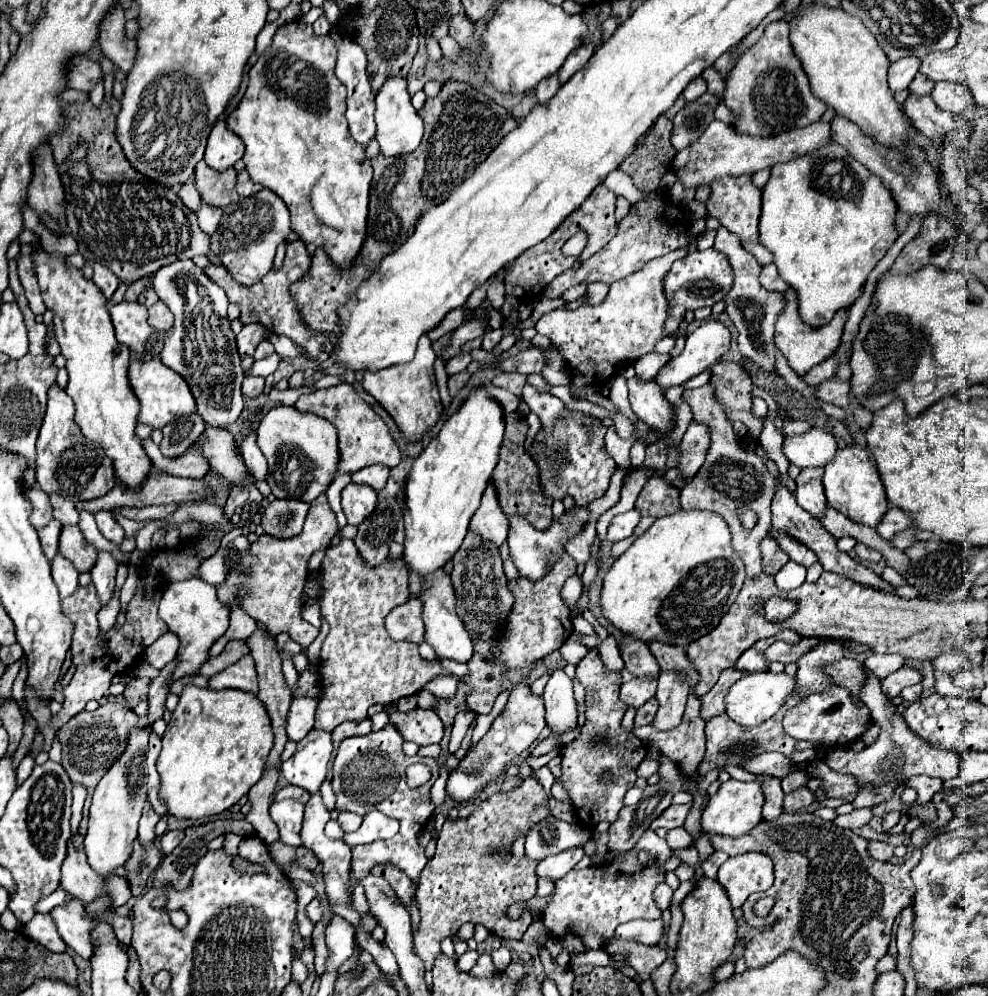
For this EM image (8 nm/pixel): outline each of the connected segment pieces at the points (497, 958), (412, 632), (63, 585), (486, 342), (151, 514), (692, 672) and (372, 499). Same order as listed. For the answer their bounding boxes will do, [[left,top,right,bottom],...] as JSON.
[[492,946,510,972],[386,598,424,644],[52,556,78,598],[482,330,502,352],[120,504,176,522],[650,640,698,686],[342,484,376,526]]

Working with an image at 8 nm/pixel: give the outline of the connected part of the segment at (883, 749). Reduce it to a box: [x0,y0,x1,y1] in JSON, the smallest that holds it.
[826,672,960,808]

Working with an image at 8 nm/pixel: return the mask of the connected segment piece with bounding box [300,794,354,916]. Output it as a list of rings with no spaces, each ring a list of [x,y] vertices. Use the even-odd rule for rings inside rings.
[[[312,794],[310,800],[306,802],[306,812],[304,812],[304,826],[302,826],[302,832],[300,832],[300,838],[302,838],[302,846],[312,850],[312,854],[318,858],[320,866],[322,866],[322,878],[324,878],[324,884],[326,884],[326,896],[328,896],[328,906],[330,906],[330,912],[334,916],[334,908],[338,906],[344,906],[344,908],[350,908],[354,910],[354,900],[348,892],[348,886],[350,886],[350,846],[344,842],[344,840],[332,840],[324,834],[324,826],[326,822],[330,820],[330,814],[322,802],[322,796],[320,794]]]

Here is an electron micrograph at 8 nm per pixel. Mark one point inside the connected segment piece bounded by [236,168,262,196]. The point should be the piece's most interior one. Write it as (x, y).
(245, 186)

